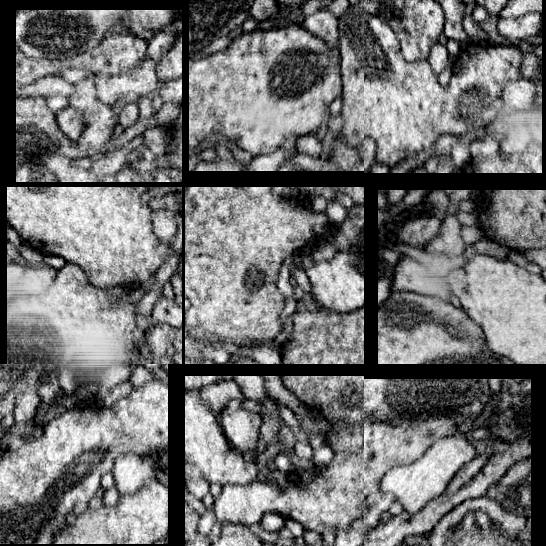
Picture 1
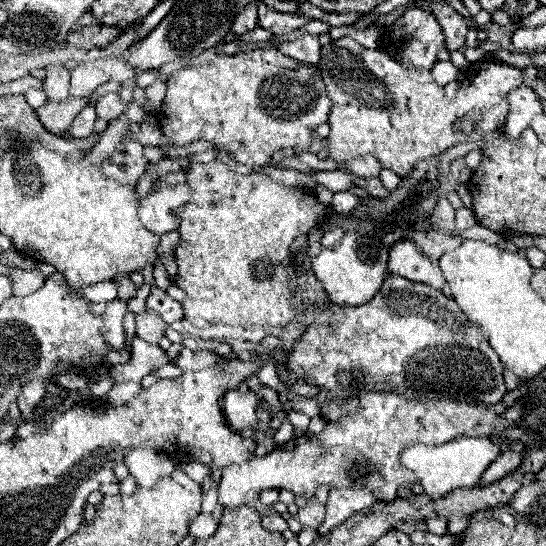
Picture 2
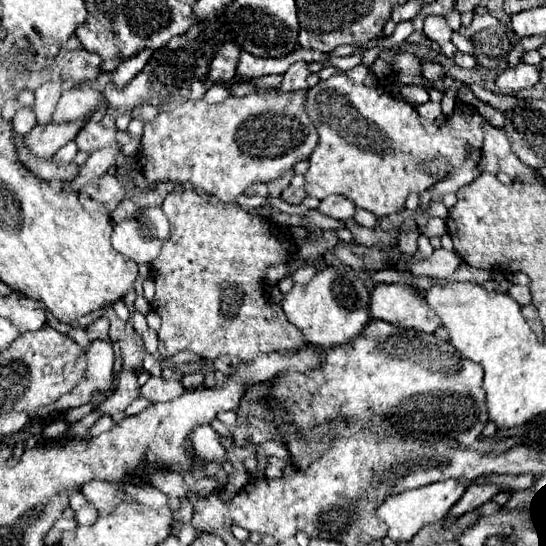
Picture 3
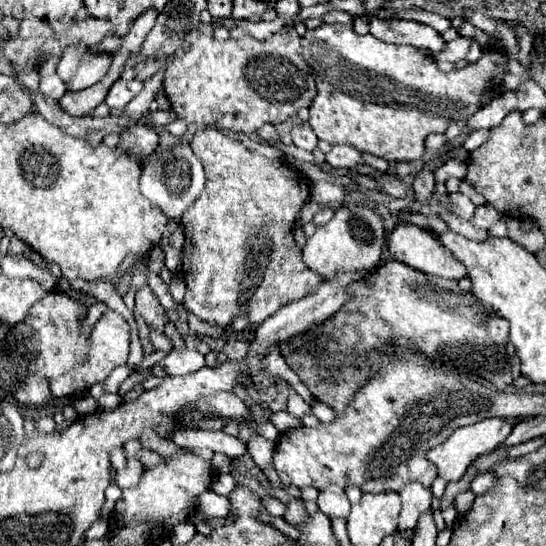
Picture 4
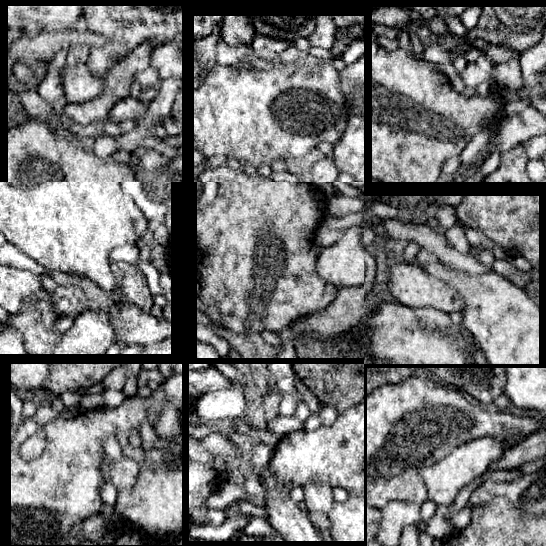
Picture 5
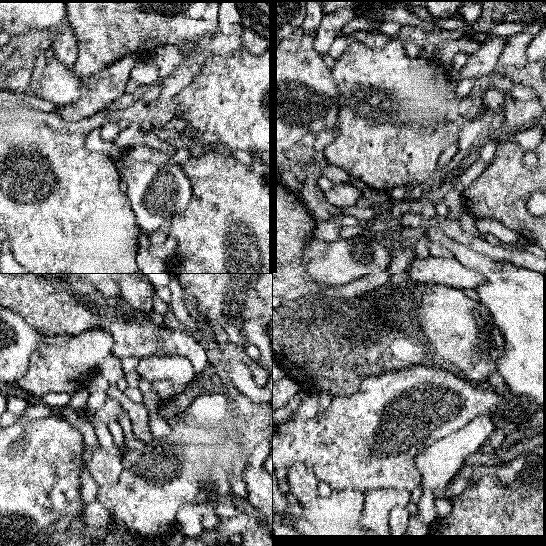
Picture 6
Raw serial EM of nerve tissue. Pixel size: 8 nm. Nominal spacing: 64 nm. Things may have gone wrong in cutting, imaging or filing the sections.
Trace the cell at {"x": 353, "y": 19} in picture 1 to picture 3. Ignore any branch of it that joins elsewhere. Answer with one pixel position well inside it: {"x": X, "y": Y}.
{"x": 374, "y": 148}

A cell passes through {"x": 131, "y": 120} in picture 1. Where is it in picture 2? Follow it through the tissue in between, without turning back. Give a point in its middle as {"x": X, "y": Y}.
{"x": 108, "y": 107}

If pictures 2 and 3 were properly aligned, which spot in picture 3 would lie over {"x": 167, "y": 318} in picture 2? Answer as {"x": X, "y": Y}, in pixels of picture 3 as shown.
{"x": 147, "y": 348}

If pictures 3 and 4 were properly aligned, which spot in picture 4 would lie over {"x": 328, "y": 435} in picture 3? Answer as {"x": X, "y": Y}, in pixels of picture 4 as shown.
{"x": 356, "y": 376}

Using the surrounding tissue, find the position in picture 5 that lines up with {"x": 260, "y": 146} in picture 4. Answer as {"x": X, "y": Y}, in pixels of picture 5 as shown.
{"x": 274, "y": 181}

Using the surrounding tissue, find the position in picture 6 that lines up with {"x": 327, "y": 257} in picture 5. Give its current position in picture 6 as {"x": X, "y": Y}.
{"x": 317, "y": 268}

